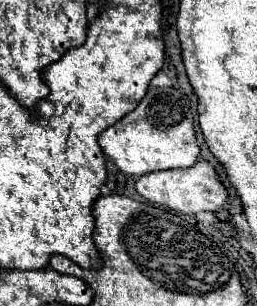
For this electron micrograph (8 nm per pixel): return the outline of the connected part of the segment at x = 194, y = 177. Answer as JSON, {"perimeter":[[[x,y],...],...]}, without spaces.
{"perimeter":[[[199,159],[193,167],[189,169],[173,169],[173,171],[153,171],[137,179],[135,189],[139,195],[143,195],[147,201],[163,205],[171,211],[179,211],[185,215],[197,215],[203,211],[217,213],[227,205],[227,189],[221,185],[215,169],[205,161]]]}

